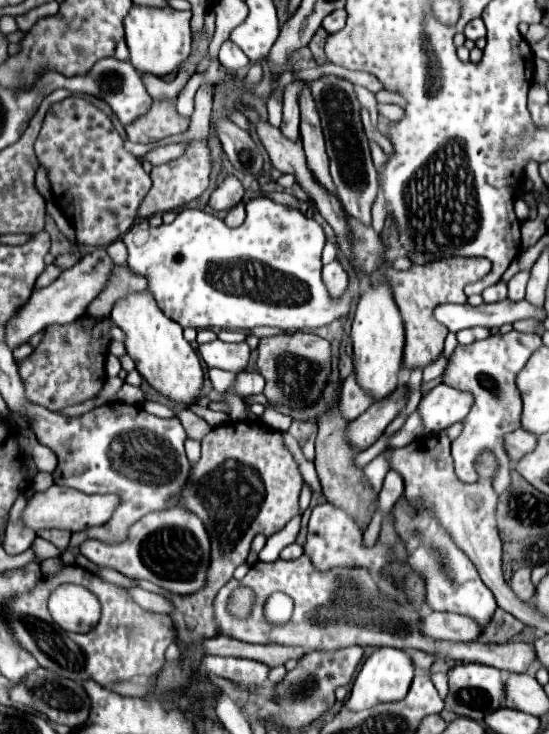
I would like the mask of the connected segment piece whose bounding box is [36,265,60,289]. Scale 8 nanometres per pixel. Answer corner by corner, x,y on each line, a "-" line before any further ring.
48,265
46,269
44,269
44,273
36,279
36,289
42,289
42,287
48,287
56,277
60,275
60,269
56,267
56,265

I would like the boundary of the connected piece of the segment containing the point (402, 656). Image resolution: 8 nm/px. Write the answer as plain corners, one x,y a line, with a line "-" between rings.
378,647
364,661
364,665
362,665
354,685
352,685
352,691
350,691
350,697
346,701
346,707
352,709
352,711
360,711
360,709
374,707
376,703
400,701
408,693
412,677
414,677
414,663
412,663
412,657
406,651
396,649
396,647

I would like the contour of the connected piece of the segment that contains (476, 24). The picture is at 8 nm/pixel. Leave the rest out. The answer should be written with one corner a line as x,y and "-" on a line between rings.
482,19
470,21
470,23
466,25
466,29
464,29
464,35
466,35
466,39
472,39
472,41
476,41
476,39
480,39
480,37
486,37
486,27
484,27

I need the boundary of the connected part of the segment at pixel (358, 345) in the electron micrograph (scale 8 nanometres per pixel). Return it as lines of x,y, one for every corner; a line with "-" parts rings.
388,285
368,287
362,293
360,303
356,307
354,321
352,321
350,339
354,343
354,375
356,375
358,385
370,397
374,397
374,401
380,401
392,395
400,385
398,373
402,369
404,325
402,325
400,311
392,299

